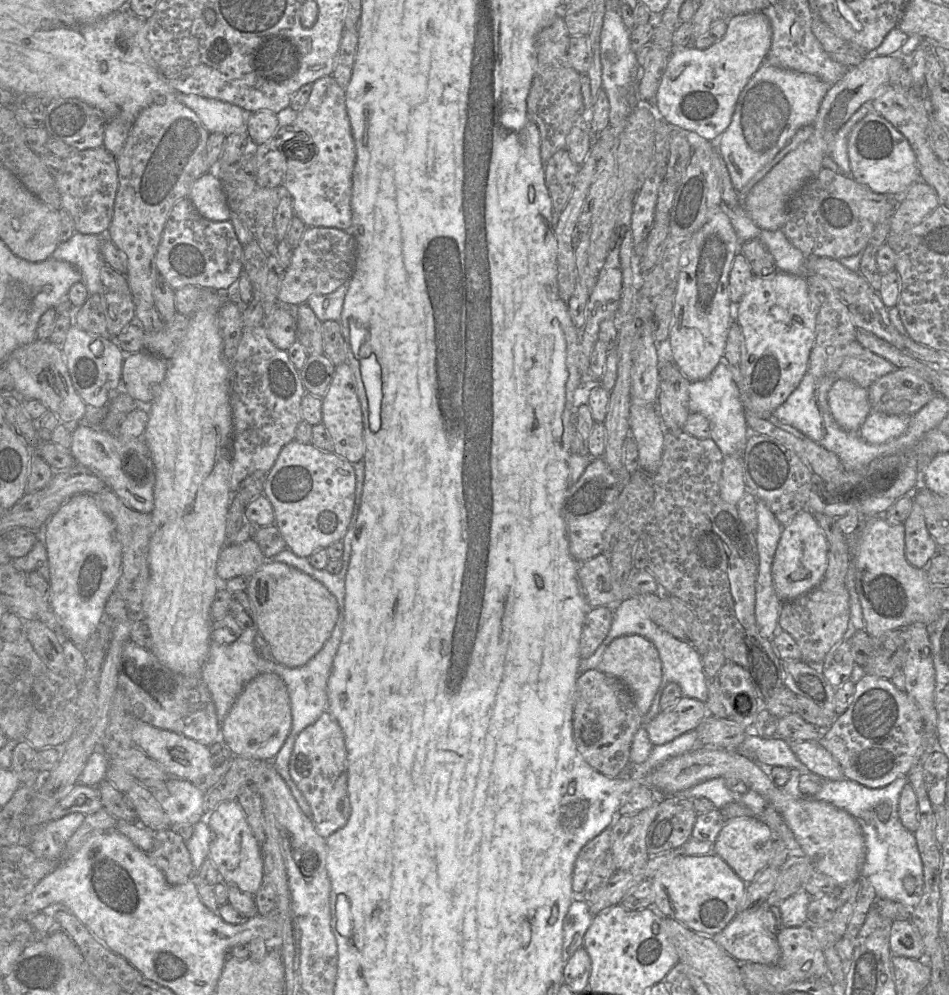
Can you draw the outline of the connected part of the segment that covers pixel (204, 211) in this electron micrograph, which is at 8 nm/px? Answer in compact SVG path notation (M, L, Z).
M215 170L204 173L193 183L188 198L204 218L230 220L232 212Z

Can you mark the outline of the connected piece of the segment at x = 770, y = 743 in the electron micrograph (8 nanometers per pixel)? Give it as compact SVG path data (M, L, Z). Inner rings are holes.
M753 731L747 735L738 749L727 749L754 753L754 760L762 767L782 766L797 769L801 774L811 773L791 750L788 741L782 738L761 738Z

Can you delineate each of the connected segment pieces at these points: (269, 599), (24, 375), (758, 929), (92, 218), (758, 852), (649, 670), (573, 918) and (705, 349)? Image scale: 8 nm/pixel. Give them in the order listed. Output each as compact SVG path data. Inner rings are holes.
M267 560L251 577L246 588L255 626L271 650L271 658L287 667L298 667L310 660L330 637L337 619L338 602L318 580L274 560Z
M35 339L15 349L2 366L12 376L15 393L21 398L38 400L63 422L83 421L87 405L75 390L61 347L49 340Z
M765 901L758 910L750 914L736 914L722 931L712 937L712 940L740 964L775 964L780 957L780 949L775 938L776 935L772 935L767 931L762 922L763 912L769 906L771 905L768 905Z
M103 146L74 151L64 159L62 169L54 176L61 196L61 208L72 216L76 232L82 234L107 234L114 213L118 190L118 166L116 157Z
M742 816L726 821L712 852L724 860L734 873L746 884L767 866L772 853L772 832L770 828L756 817Z
M638 634L616 638L605 649L597 668L620 680L631 692L639 712L647 714L662 680L662 663L650 640Z
M572 900L564 918L563 958L568 960L573 953L583 946L584 936L593 919L588 902Z
M719 209L691 237L680 258L669 340L673 361L691 382L708 378L723 360L729 327L734 321L729 274L739 243L729 216Z

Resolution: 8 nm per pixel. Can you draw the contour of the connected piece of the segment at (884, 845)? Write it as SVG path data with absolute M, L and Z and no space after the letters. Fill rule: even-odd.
M898 777L885 787L872 789L846 778L823 780L820 791L809 799L824 801L849 813L860 825L865 841L865 859L861 878L866 878L874 887L878 898L888 899L913 909L923 892L923 866L914 834L907 830L898 817L900 792L907 783L906 777ZM885 816L886 820L881 818ZM906 876L915 878L915 891L908 894L903 886Z

